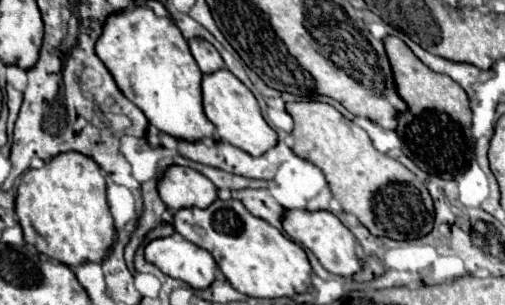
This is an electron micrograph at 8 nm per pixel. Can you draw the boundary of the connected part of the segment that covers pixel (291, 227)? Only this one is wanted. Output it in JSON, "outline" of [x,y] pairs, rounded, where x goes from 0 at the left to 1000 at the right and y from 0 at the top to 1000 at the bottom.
{"outline":[[[566,692],[562,757],[574,770],[578,790],[614,816],[630,843],[638,875],[661,902],[697,908],[717,882],[713,849],[705,836],[709,790],[701,777],[701,764],[693,751],[685,751],[673,731],[673,718],[650,692],[622,692],[622,698],[614,698],[614,692]]]}

